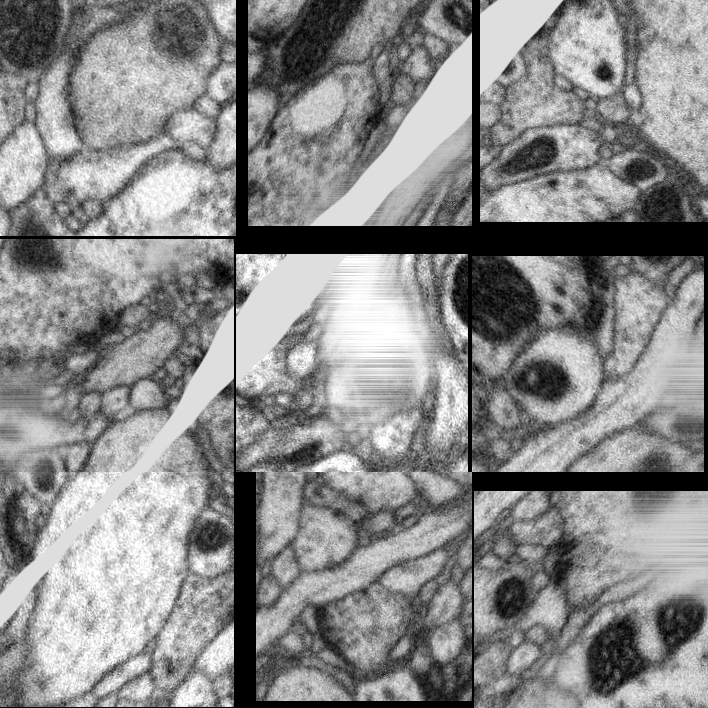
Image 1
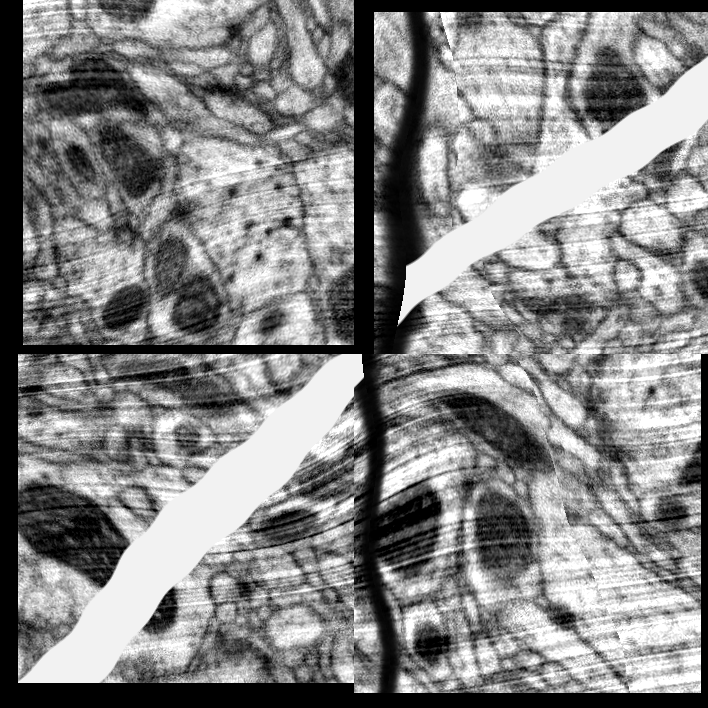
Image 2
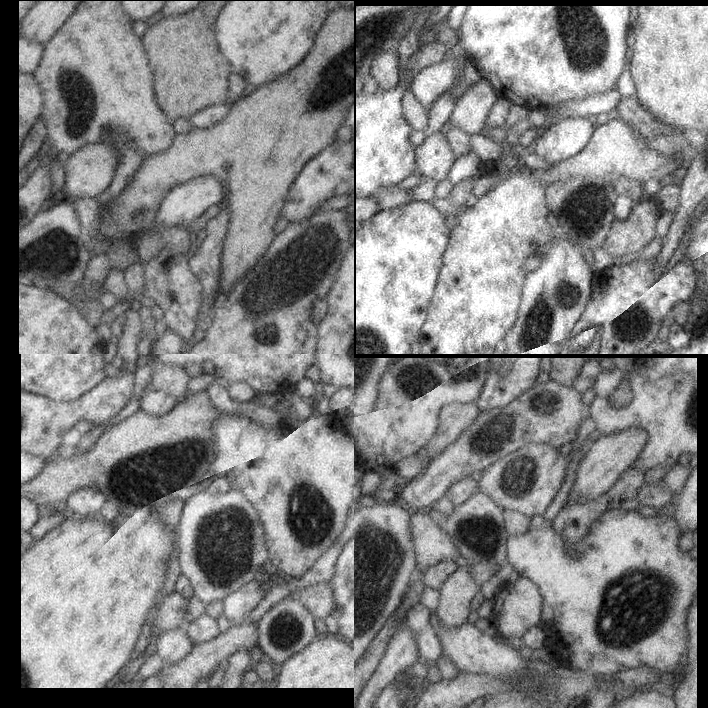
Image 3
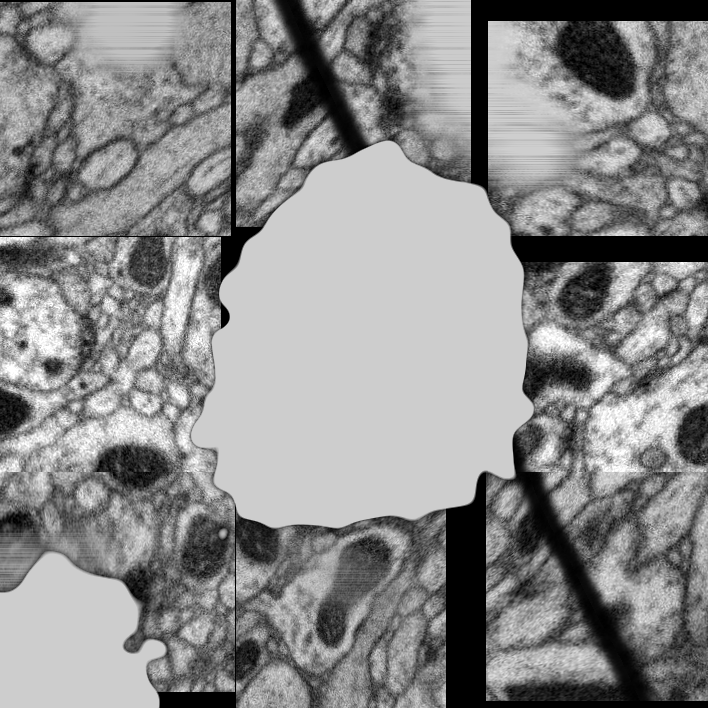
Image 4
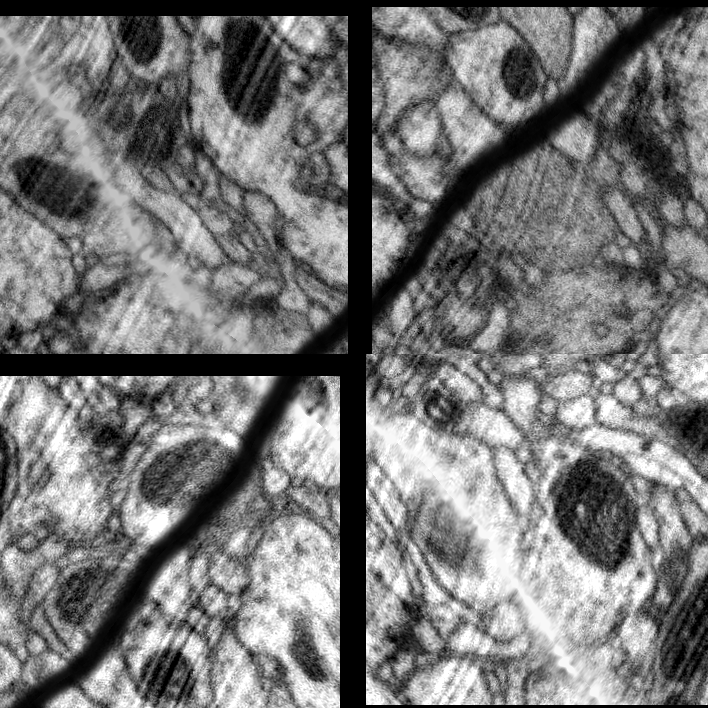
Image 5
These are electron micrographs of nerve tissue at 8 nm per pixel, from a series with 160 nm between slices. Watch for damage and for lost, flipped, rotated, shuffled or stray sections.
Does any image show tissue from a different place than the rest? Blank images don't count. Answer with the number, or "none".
none

